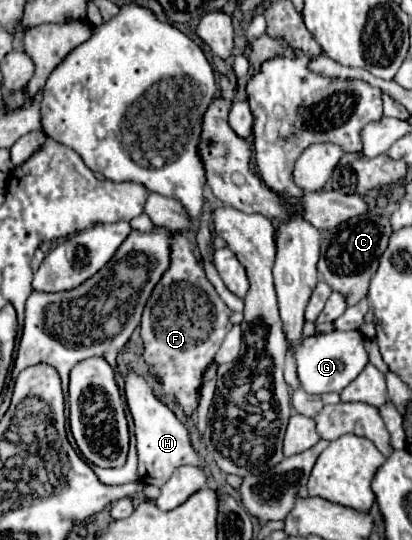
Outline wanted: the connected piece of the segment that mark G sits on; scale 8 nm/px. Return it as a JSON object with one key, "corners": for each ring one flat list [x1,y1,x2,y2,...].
{"corners":[[334,330,330,334,314,334,310,338,304,338,300,350,296,352,296,364,298,364,300,384,308,394,342,392,368,364,364,336,360,334,360,330,350,330,350,332]]}

